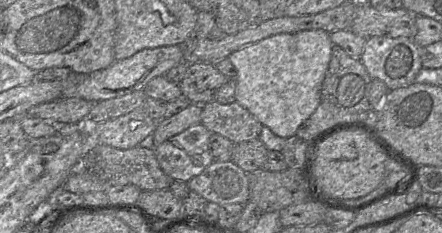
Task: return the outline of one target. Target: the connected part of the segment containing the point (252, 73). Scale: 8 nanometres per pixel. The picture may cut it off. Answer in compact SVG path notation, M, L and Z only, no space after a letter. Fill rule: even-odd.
M309 29L276 34L234 51L228 58L237 69L236 101L276 135L285 139L295 136L301 124L319 105L321 86L329 67L332 48L330 33L322 29Z

